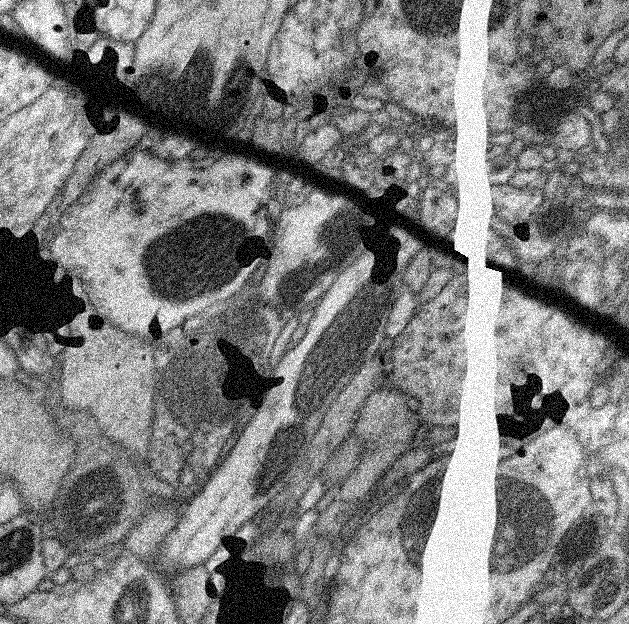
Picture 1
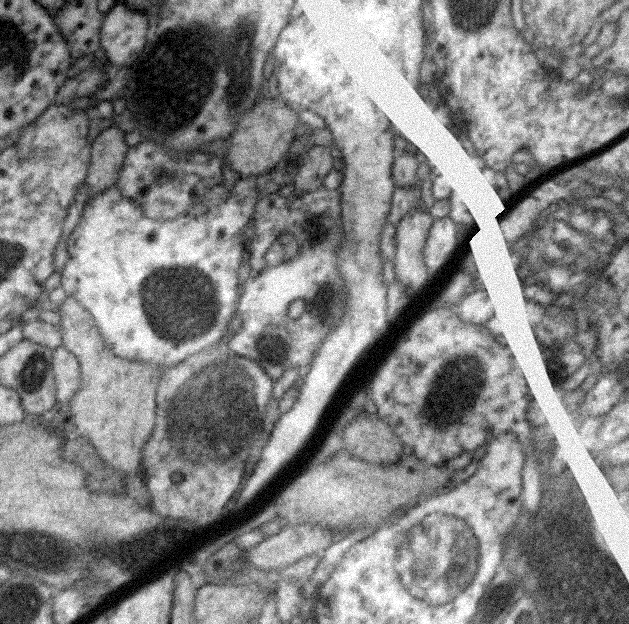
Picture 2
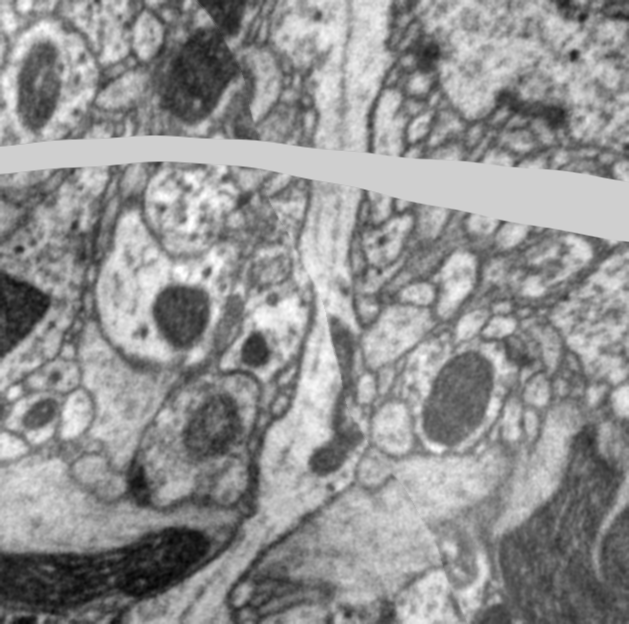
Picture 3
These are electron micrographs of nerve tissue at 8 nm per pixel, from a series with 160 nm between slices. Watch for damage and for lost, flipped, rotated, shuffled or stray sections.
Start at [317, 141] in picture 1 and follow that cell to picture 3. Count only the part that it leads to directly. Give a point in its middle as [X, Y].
[280, 181]

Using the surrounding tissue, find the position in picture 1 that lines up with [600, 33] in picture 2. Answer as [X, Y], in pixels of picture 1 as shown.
[621, 41]

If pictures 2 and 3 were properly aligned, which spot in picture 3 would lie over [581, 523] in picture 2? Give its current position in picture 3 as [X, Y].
[575, 543]

